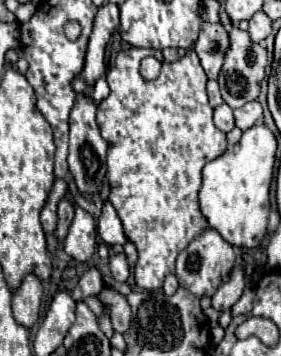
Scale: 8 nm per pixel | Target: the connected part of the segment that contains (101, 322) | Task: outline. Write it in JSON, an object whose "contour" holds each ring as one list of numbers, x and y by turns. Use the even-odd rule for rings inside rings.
{"contour":[[104,305,104,313,102,313,102,317,98,317,98,327,104,331,104,335,106,335,108,339,112,339,114,329,112,329,112,323,110,323,110,311,108,311,106,305]]}

